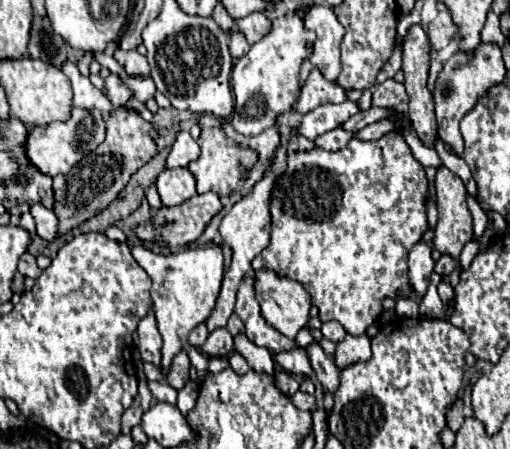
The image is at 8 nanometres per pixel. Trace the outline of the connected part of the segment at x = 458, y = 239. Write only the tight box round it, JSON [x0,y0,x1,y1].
[434,166,472,260]

